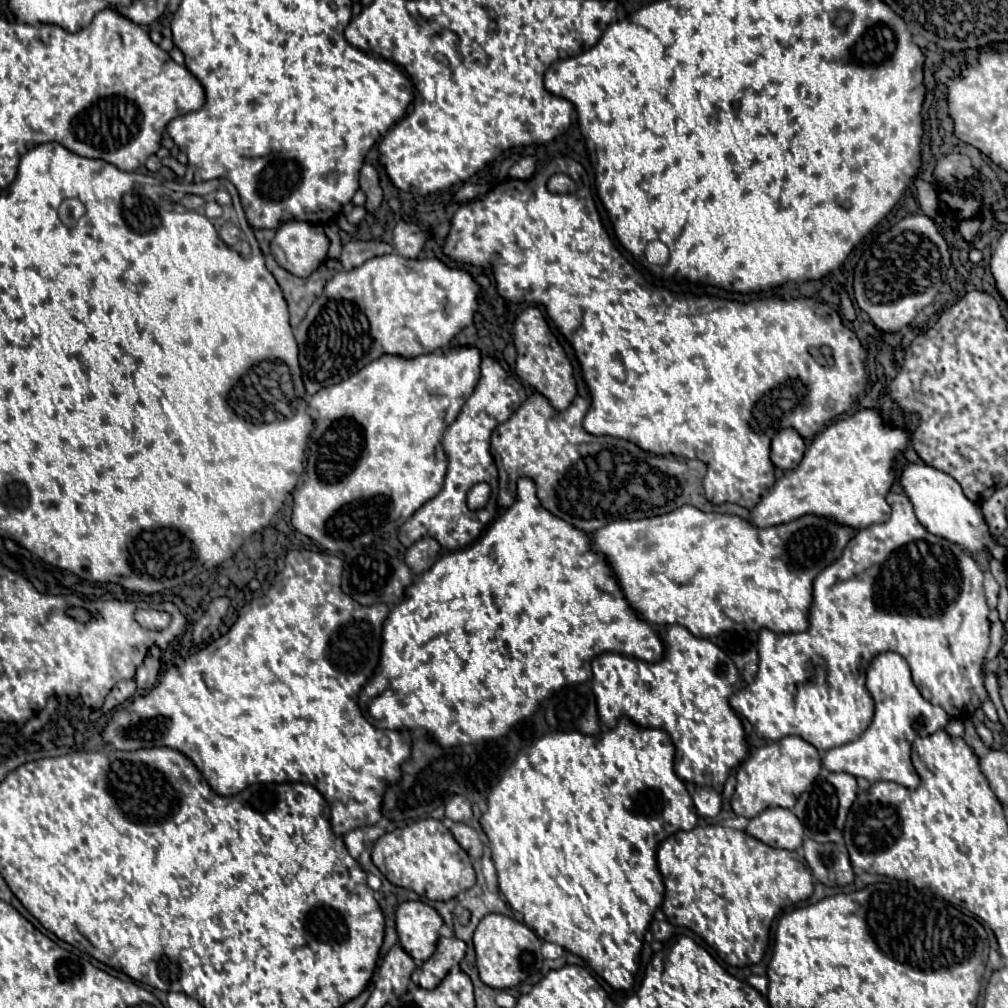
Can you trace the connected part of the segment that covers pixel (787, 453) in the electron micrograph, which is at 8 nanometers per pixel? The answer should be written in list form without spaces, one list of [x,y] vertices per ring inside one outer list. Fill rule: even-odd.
[[[783,428],[775,434],[771,442],[771,462],[781,470],[795,468],[805,452],[805,442],[801,434],[793,428]]]

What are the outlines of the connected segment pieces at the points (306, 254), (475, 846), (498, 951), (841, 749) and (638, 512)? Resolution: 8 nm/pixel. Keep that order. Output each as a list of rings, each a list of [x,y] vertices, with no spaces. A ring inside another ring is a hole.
[[[287,222],[271,240],[271,254],[277,264],[301,278],[325,260],[327,248],[329,240],[323,228],[307,222]]]
[[[455,822],[451,826],[451,834],[453,838],[459,842],[459,846],[463,846],[463,850],[467,850],[467,854],[471,858],[479,858],[481,852],[483,852],[483,844],[479,840],[479,834],[467,826],[467,824],[461,824],[461,822]]]
[[[487,914],[473,934],[473,946],[477,952],[477,970],[481,980],[497,990],[507,990],[517,986],[519,982],[539,974],[543,956],[541,956],[541,940],[529,930],[525,924],[503,916],[503,914]]]
[[[897,652],[877,654],[871,660],[865,678],[867,678],[867,690],[875,700],[875,716],[869,728],[857,740],[827,750],[821,762],[829,772],[847,772],[851,776],[863,776],[869,782],[891,780],[905,788],[917,788],[919,776],[909,758],[911,740],[913,736],[919,734],[915,730],[919,730],[917,726],[921,724],[925,726],[933,724],[933,728],[945,728],[949,716],[941,706],[933,706],[921,696],[921,692],[911,680],[911,672],[905,658]],[[931,712],[935,712],[935,718],[927,718]]]
[[[541,394],[529,396],[523,406],[503,424],[499,424],[493,430],[491,436],[491,456],[497,464],[499,470],[499,484],[501,488],[511,488],[515,486],[515,472],[519,478],[527,476],[535,482],[537,486],[537,498],[545,510],[555,514],[557,518],[563,518],[571,526],[575,526],[581,532],[595,532],[607,522],[615,520],[637,520],[637,518],[651,518],[659,514],[667,514],[671,510],[677,510],[685,504],[695,506],[703,512],[719,512],[719,514],[737,514],[739,518],[747,518],[749,510],[737,506],[737,504],[723,504],[723,506],[713,506],[707,502],[703,494],[703,476],[705,476],[705,464],[701,460],[677,460],[671,456],[655,456],[649,452],[643,452],[635,444],[621,440],[621,438],[611,438],[611,436],[591,436],[583,430],[583,419],[591,407],[589,398],[577,396],[571,406],[563,412],[555,412],[547,398]]]

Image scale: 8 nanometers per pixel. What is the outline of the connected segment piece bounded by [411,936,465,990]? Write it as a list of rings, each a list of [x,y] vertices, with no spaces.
[[[456,936],[440,937],[435,954],[417,966],[411,980],[419,988],[427,988],[427,990],[435,988],[445,978],[445,974],[448,974],[453,968],[460,970],[463,956],[465,956],[465,942],[463,940],[459,940]]]

